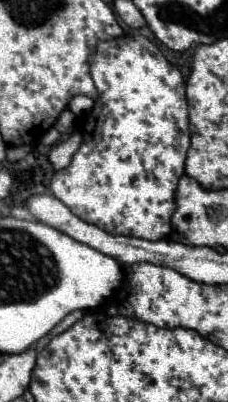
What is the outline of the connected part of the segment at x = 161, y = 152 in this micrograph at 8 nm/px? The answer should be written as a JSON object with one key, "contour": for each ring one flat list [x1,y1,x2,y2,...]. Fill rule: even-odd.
{"contour":[[138,34,98,42,90,68,100,98,82,120,84,142,74,154,70,166,52,176,50,190,70,208,72,214,88,224,96,224,108,234,146,240,166,238,170,234,170,216,172,210,176,210,174,194,178,180,184,174,184,158,190,142,184,78,148,38]]}

